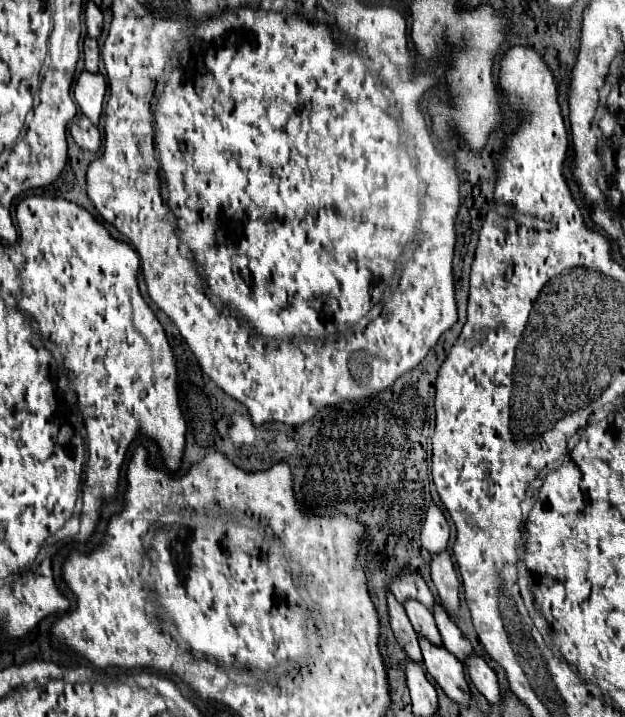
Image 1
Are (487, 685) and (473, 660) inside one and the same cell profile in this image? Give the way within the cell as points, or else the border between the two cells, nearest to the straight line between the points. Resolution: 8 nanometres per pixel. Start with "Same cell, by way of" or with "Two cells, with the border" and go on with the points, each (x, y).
Same cell, by way of (474, 673)

